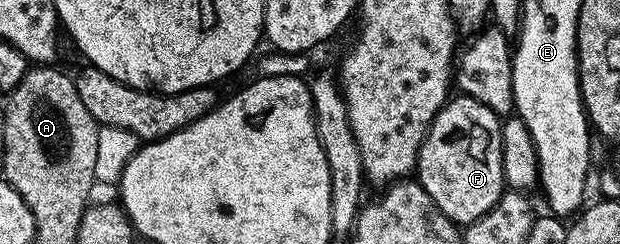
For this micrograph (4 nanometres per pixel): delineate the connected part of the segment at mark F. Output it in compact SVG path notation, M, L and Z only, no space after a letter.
M455 95L441 107L421 143L417 180L429 199L460 227L481 219L503 198L502 130L500 114L477 99Z

